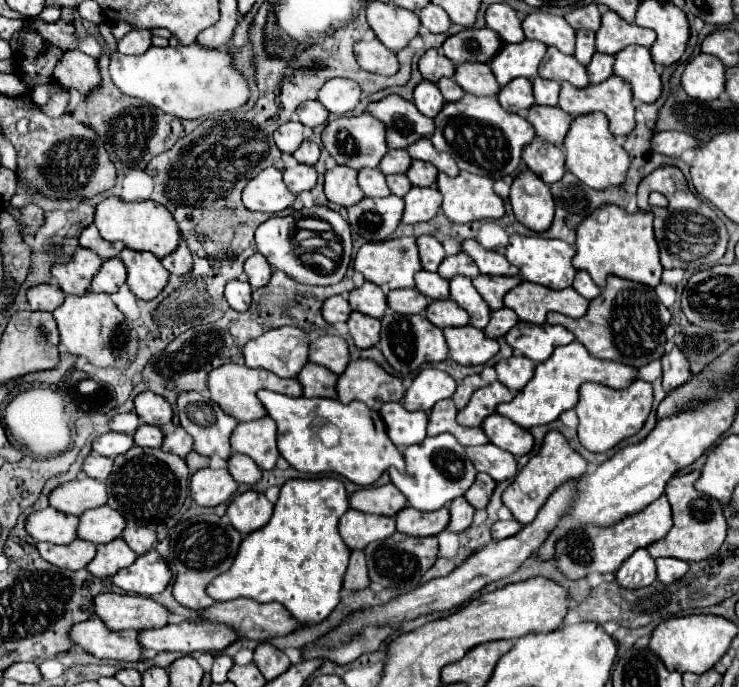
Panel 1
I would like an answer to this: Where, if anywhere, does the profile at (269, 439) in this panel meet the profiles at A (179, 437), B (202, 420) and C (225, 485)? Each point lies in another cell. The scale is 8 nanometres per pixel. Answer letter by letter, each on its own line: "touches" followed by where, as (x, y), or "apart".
A: apart
B: touches (230, 436)
C: apart

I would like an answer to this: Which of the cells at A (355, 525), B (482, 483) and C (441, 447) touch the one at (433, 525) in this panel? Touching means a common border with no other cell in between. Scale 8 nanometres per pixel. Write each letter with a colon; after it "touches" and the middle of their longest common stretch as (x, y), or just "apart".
A: touches (395, 523)
B: apart
C: touches (426, 510)

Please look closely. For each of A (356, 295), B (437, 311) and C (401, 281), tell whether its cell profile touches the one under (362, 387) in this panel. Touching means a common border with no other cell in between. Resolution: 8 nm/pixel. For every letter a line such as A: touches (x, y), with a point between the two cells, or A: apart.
A: apart
B: apart
C: apart

